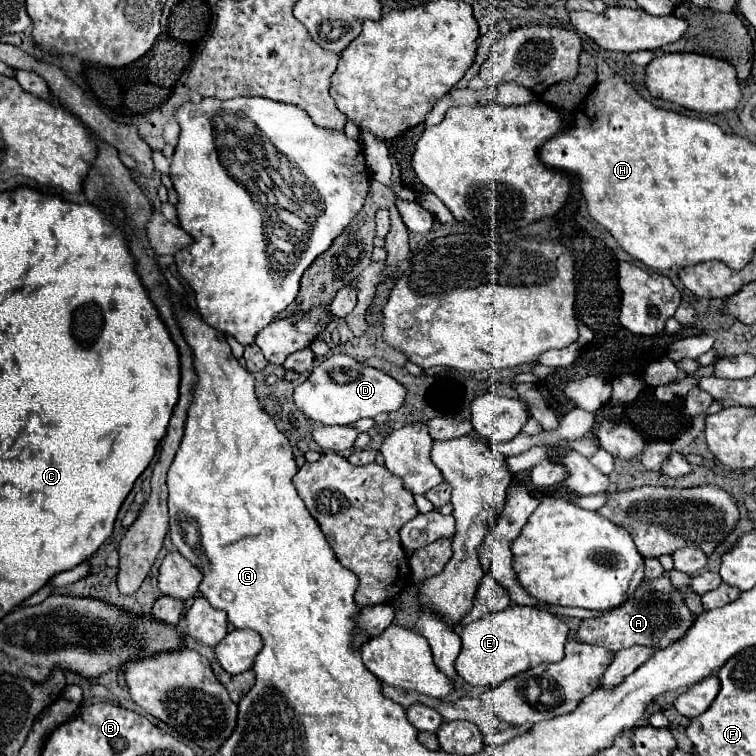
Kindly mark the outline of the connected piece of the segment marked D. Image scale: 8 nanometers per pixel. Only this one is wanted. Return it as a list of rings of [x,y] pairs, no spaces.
[[[339,354],[329,356],[317,368],[313,368],[311,376],[295,388],[293,400],[295,406],[317,424],[353,424],[361,418],[375,418],[383,412],[397,410],[405,400],[405,386],[381,370],[363,366],[357,360]]]

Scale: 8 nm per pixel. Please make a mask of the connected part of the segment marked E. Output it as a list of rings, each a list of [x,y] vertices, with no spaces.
[[[511,604],[505,610],[487,614],[463,628],[463,646],[455,660],[455,670],[469,684],[491,688],[541,662],[561,660],[567,634],[569,628],[555,614],[541,608]]]

